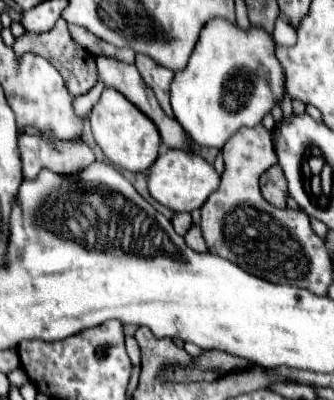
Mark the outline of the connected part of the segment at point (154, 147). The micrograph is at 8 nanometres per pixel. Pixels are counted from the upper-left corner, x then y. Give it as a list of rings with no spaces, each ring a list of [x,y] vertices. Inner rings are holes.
[[[110,87],[102,91],[98,103],[92,107],[90,125],[96,143],[100,145],[100,149],[104,151],[104,155],[114,167],[134,171],[134,173],[146,171],[158,157],[160,133],[154,127],[154,121],[150,121],[150,117],[140,113],[138,107],[134,107],[134,103],[130,103],[120,91],[114,91]]]

